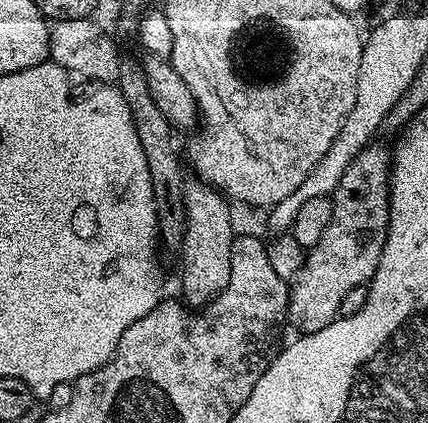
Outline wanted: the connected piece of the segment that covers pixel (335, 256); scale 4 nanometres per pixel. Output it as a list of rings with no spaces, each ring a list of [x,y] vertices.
[[[369,144],[358,152],[353,163],[346,168],[342,180],[330,195],[332,199],[332,215],[326,232],[322,232],[322,240],[314,244],[304,255],[302,272],[291,279],[288,292],[287,321],[301,335],[313,334],[326,324],[330,324],[340,314],[342,300],[346,300],[346,292],[350,288],[358,288],[371,282],[374,272],[378,268],[378,260],[382,260],[382,252],[388,235],[388,221],[390,220],[390,171],[392,169],[392,155],[389,147]]]

